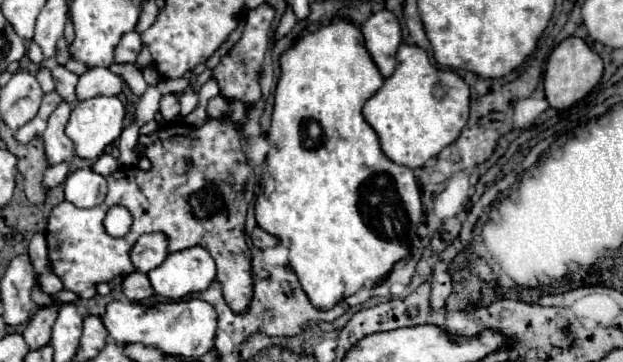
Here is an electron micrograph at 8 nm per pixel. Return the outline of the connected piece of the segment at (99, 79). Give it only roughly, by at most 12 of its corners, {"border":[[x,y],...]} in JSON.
{"border":[[107,67],[79,77],[79,101],[119,95],[125,81]]}

